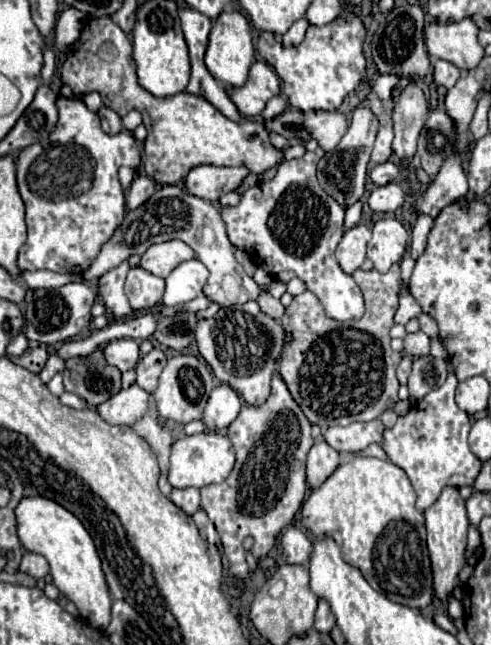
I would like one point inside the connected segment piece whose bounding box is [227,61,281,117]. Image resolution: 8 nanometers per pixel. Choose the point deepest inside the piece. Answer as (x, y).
(263, 83)

